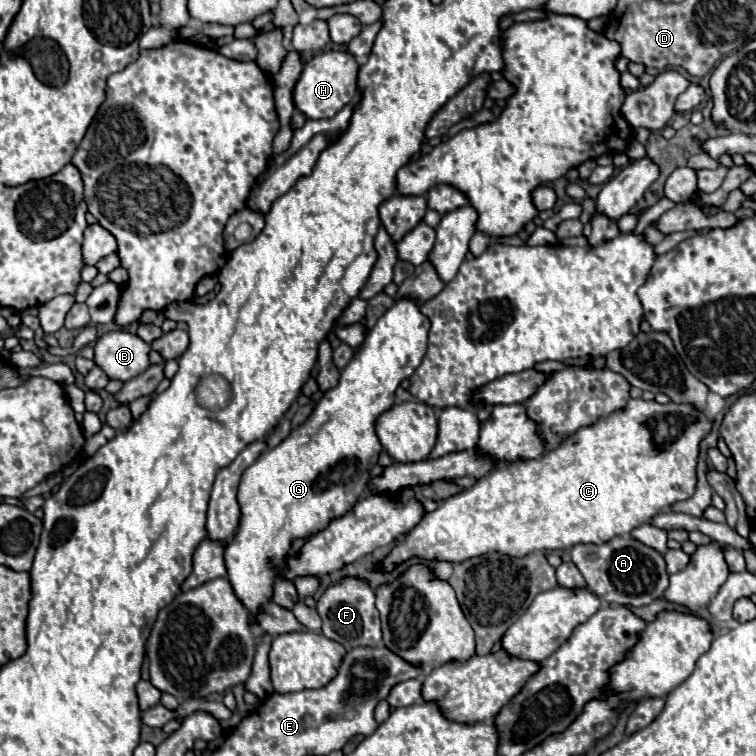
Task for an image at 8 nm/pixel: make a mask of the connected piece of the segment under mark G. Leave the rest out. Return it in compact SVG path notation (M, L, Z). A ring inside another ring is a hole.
M396 301L366 335L358 353L342 371L340 383L322 395L312 415L300 427L292 429L292 433L280 445L262 451L260 457L242 473L238 489L240 523L234 537L228 541L228 547L224 547L224 561L232 589L240 603L244 603L252 619L256 617L256 611L260 611L260 607L272 597L272 587L280 577L280 567L284 567L284 559L288 559L292 541L308 539L316 535L316 531L328 527L332 519L346 515L348 507L354 507L366 491L370 469L378 463L378 455L382 451L378 435L374 431L374 423L384 411L394 405L394 391L398 389L402 379L408 379L420 365L426 353L428 329L430 321L420 313L416 301Z

